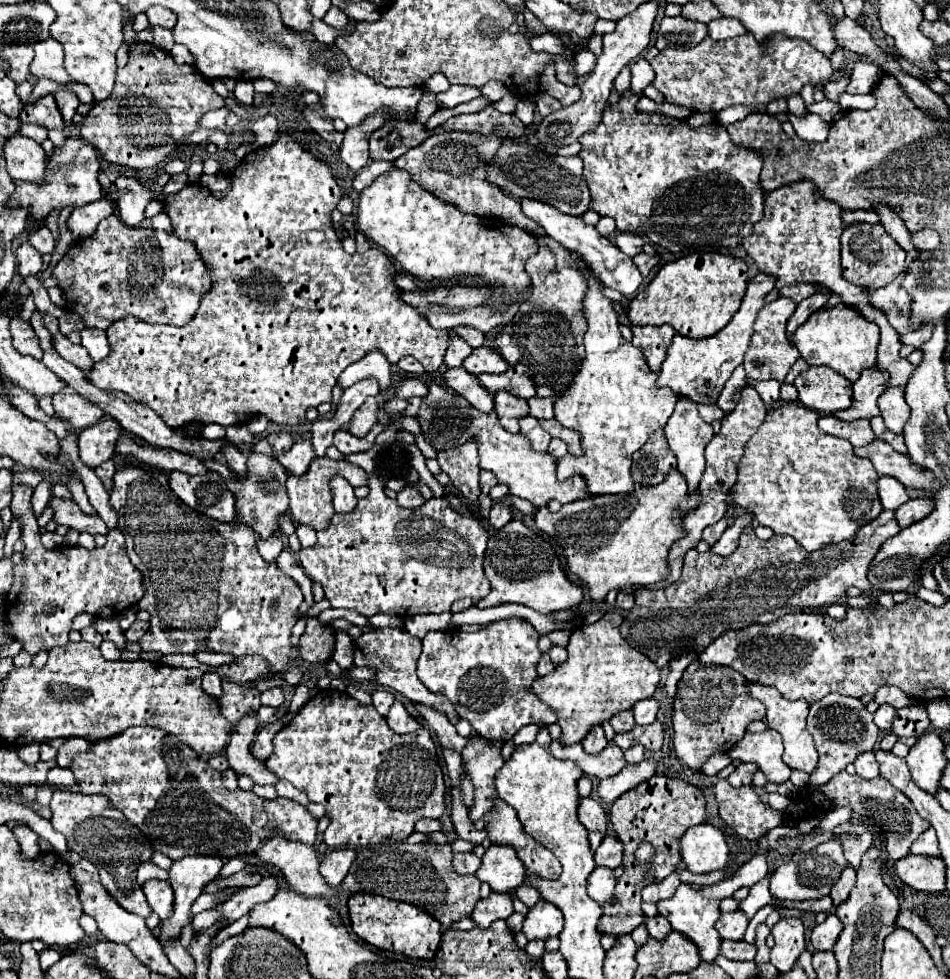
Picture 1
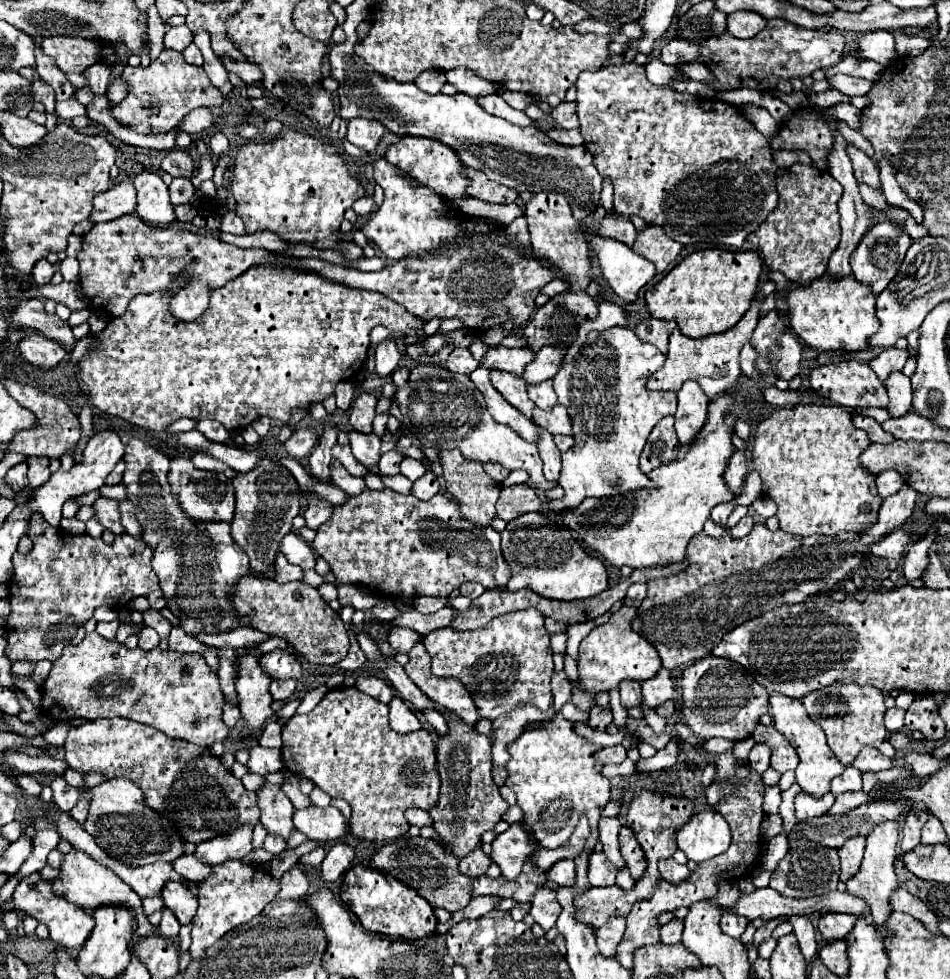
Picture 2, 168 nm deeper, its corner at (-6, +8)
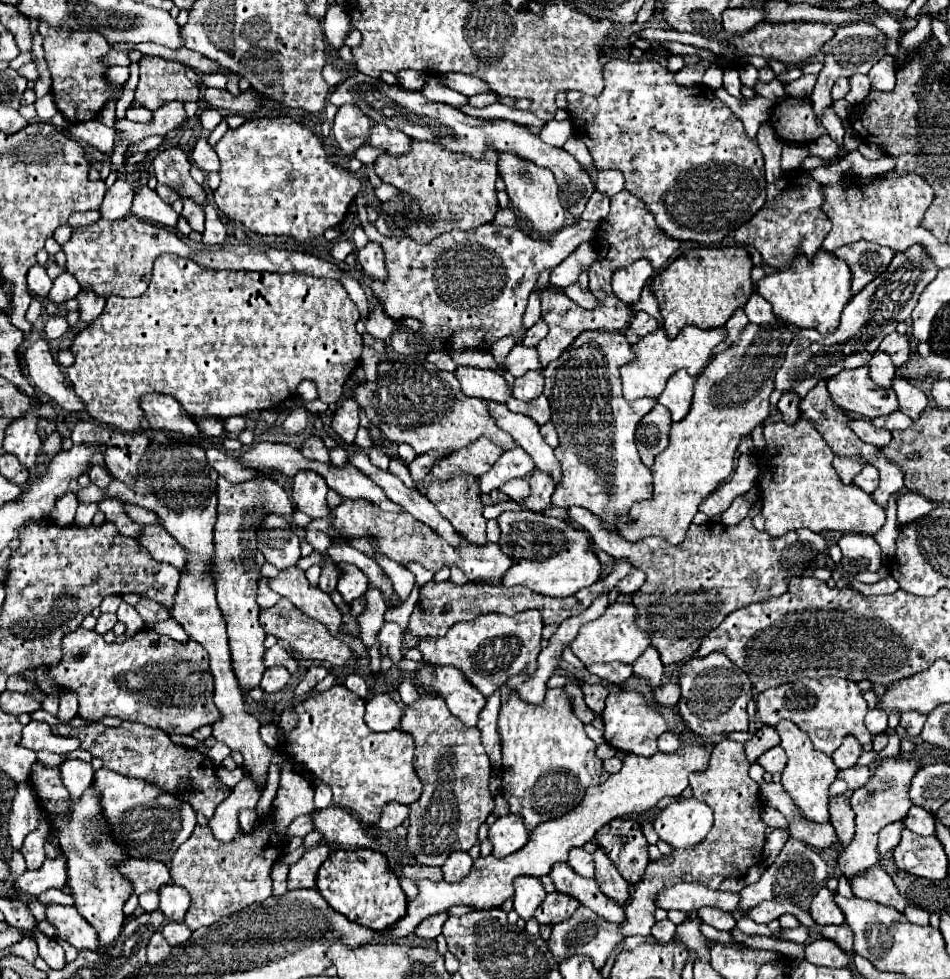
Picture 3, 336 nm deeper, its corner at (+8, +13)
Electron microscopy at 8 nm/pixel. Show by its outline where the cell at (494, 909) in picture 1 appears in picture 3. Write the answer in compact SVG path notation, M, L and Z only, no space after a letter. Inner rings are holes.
M438 913L434 917L428 917L428 919L422 921L422 925L418 925L414 935L422 937L422 939L436 939L442 933L442 925L444 925L446 919L448 919L446 913Z

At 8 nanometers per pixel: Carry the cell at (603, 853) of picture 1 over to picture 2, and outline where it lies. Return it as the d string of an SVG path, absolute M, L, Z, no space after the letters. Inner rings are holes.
M622 826L622 830L620 830L620 854L626 862L632 878L638 880L646 868L646 862L644 862L644 852L640 850L640 844L636 842L636 838L628 826Z

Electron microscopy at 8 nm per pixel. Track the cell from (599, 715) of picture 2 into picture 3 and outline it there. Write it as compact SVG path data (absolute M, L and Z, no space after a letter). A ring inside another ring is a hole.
M584 683L584 685L582 685L582 695L584 695L586 705L588 705L594 713L600 715L602 709L604 709L604 701L606 701L606 697L608 697L608 689L606 689L604 685L600 685L600 683L594 683L594 685Z

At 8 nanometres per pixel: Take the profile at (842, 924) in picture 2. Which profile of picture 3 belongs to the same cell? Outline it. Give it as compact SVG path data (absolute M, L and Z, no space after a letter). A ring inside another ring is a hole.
M828 887L818 889L810 903L810 915L818 925L842 925L844 923L844 913L838 909L834 901L834 891Z

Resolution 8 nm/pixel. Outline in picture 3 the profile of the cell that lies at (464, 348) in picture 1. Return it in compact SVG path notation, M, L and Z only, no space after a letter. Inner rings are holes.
M430 351L428 355L426 355L426 359L430 361L430 363L434 363L438 369L442 369L442 371L454 371L456 369L456 363L452 361L452 357L448 357L448 353L446 351Z

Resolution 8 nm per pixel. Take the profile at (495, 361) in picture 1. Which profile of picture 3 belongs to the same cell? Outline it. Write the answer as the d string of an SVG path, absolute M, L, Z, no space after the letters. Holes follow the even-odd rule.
M516 345L510 351L510 355L506 357L506 367L508 373L514 377L522 377L526 371L542 371L536 347L524 347L524 345Z

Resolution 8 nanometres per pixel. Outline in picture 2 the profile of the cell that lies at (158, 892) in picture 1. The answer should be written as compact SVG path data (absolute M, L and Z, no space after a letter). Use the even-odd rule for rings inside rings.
M174 880L166 882L166 886L162 888L162 900L164 900L164 908L168 908L178 918L180 924L188 924L198 908L198 902L190 892L190 888Z

